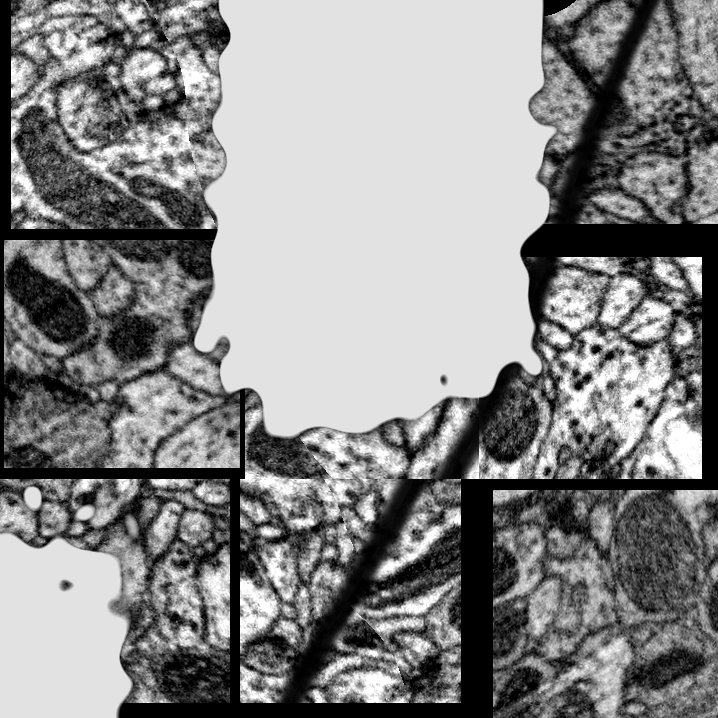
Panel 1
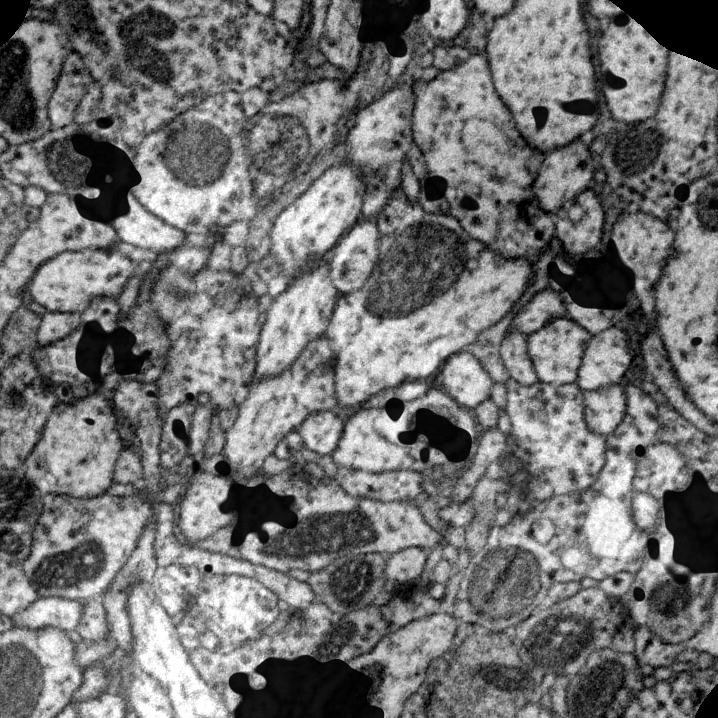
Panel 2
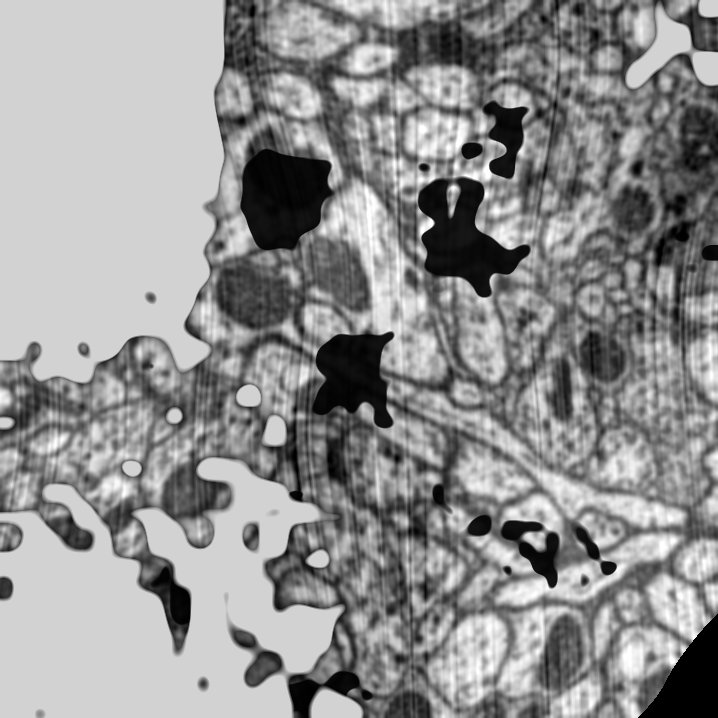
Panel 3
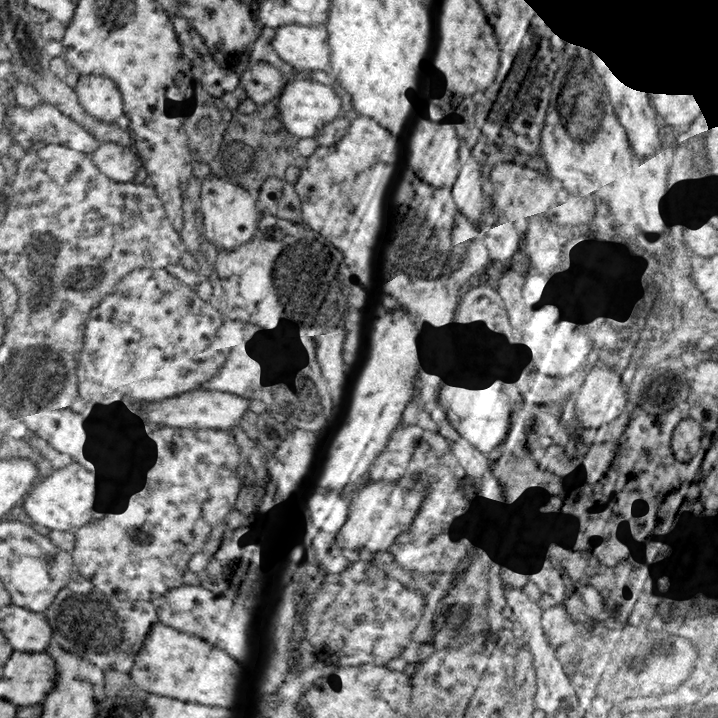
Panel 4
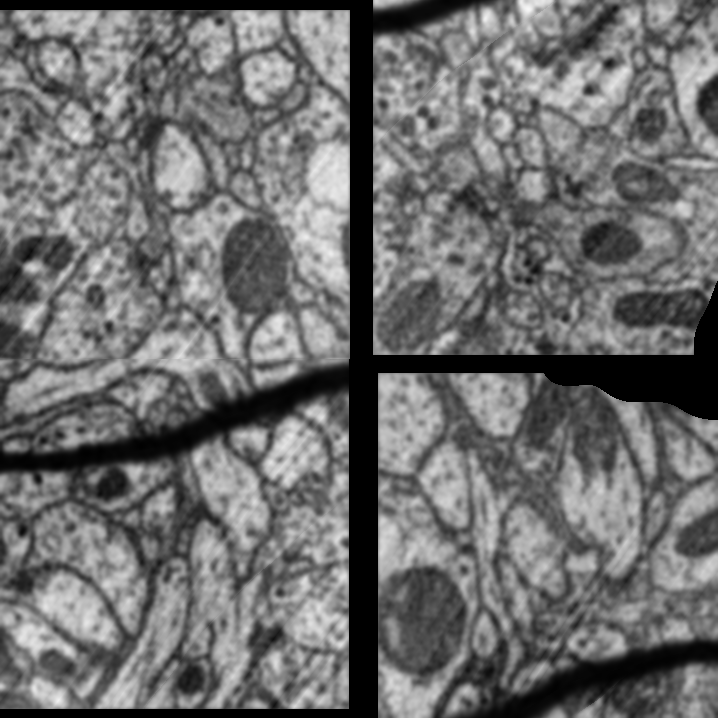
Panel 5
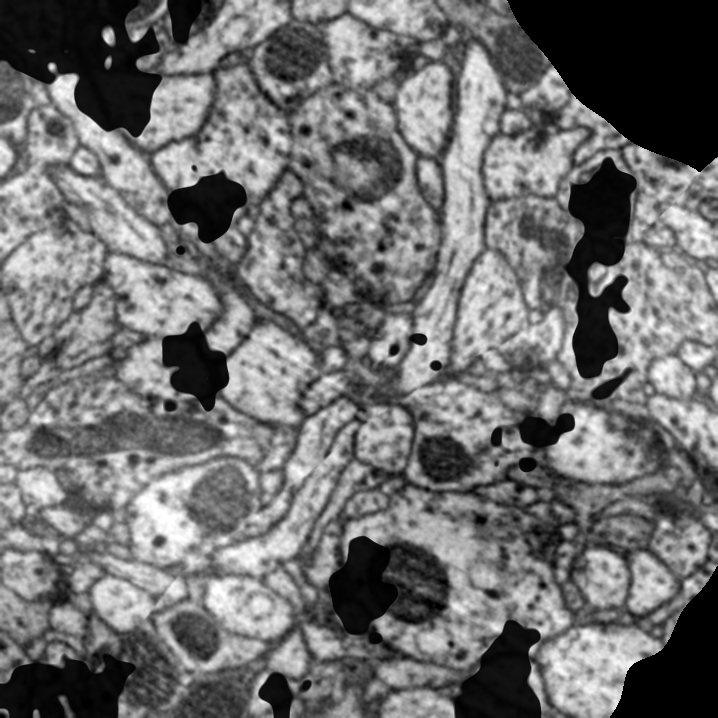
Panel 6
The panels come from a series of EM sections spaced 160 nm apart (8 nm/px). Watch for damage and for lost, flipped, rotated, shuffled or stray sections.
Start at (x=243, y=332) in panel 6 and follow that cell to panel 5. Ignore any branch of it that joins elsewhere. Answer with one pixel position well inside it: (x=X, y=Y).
(x=251, y=440)

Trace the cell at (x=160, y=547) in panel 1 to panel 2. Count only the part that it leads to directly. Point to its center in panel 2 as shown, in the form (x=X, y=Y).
(x=55, y=327)

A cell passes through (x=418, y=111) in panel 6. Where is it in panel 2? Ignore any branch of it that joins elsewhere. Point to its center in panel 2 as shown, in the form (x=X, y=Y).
(x=68, y=283)

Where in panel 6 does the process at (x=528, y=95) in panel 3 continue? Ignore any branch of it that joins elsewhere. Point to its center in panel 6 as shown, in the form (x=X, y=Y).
(x=121, y=606)

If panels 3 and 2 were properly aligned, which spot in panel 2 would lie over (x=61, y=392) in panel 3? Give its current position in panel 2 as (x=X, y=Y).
(x=299, y=1)

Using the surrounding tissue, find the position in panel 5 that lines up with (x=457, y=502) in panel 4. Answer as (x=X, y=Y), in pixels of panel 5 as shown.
(x=404, y=82)

